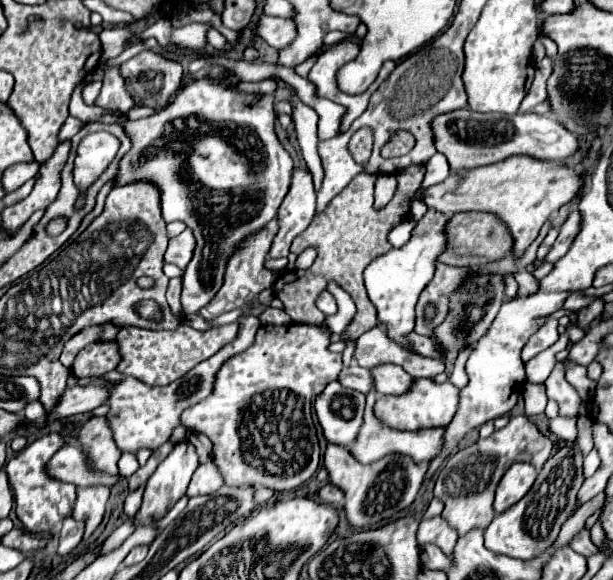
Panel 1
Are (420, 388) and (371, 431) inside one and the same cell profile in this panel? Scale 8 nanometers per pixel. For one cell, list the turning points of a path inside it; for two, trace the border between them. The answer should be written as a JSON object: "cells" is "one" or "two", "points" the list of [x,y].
{"cells":"two","points":[[378,394],[373,407],[373,413],[375,419],[378,419],[379,423],[383,424],[383,427],[393,428],[394,430],[414,431],[438,426]]}

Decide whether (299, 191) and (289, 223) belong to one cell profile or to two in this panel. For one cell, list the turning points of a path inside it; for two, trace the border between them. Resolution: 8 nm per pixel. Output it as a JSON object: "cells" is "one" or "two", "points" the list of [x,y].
{"cells":"one","points":[[292,218]]}

